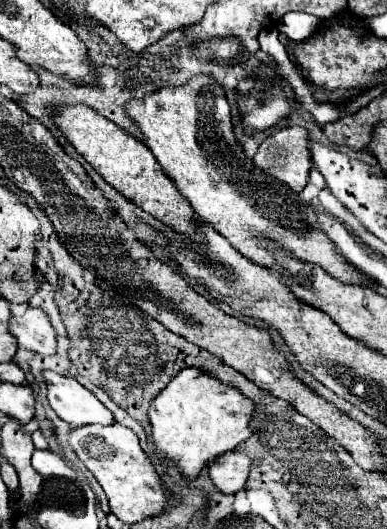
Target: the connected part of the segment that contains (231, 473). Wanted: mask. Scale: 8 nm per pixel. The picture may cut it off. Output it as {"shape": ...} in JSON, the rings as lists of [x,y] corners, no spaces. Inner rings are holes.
{"shape":[[[229,451],[213,461],[213,465],[209,467],[209,477],[221,493],[233,495],[243,489],[249,467],[251,467],[251,461],[245,453]]]}

